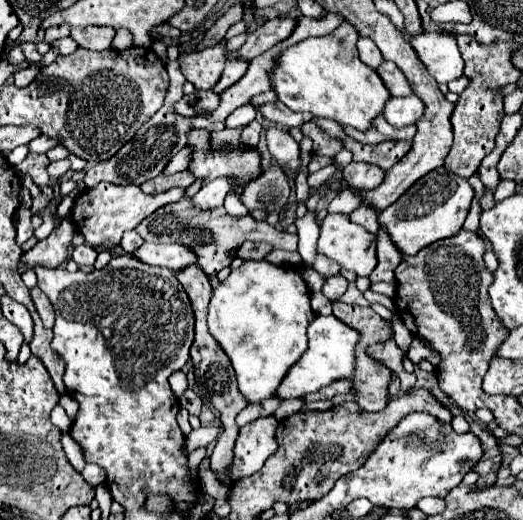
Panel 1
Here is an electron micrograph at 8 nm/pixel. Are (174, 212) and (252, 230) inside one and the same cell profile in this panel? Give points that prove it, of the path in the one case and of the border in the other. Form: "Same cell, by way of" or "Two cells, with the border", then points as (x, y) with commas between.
Same cell, by way of (214, 225)

